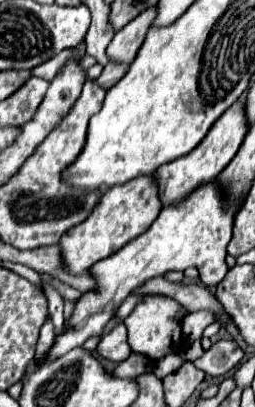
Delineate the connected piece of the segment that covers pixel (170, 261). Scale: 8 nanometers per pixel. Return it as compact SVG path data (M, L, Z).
M217 181L203 183L179 203L163 207L159 217L147 231L89 269L99 289L85 293L77 301L77 307L73 311L73 327L65 327L63 335L55 339L55 345L51 347L47 359L57 359L75 347L81 347L89 337L101 335L125 297L151 277L165 275L167 271L185 271L187 267L197 267L203 285L215 287L217 283L221 283L227 273L225 257L227 245L231 241L231 225L237 211L239 205L229 205L229 201L225 201Z

